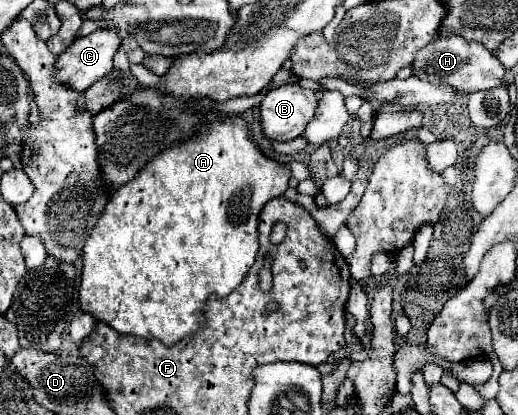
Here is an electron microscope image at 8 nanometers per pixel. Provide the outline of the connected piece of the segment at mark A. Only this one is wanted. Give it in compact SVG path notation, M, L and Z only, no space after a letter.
M242 118L212 120L196 138L152 158L140 174L122 184L108 202L82 256L80 310L106 322L120 334L156 338L174 346L206 326L204 306L210 296L228 296L246 276L258 252L258 214L266 202L288 188L284 164L266 158L248 138Z

